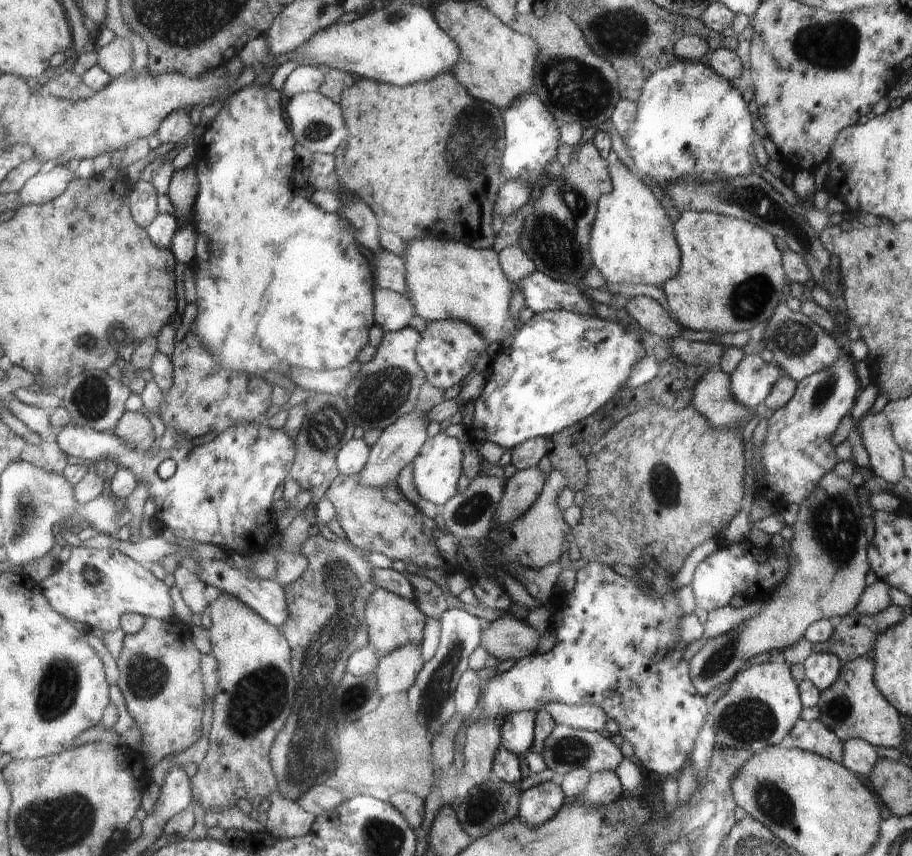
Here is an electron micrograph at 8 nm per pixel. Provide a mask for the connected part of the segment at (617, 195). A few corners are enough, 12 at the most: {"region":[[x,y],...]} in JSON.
{"region":[[622,161],[597,203],[593,266],[661,287],[681,270],[672,222]]}

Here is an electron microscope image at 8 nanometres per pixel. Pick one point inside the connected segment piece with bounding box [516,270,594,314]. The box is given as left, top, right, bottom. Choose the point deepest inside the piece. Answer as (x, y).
(542, 293)

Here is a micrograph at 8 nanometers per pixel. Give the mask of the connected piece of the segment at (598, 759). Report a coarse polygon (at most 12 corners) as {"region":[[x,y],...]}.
{"region":[[556,725],[545,765],[556,774],[615,771],[624,756],[602,733]]}

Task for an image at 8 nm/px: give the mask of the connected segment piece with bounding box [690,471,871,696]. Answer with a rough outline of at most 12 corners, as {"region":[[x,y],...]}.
{"region":[[826,474],[786,543],[789,575],[757,615],[690,659],[702,696],[753,657],[856,610],[866,524]]}

